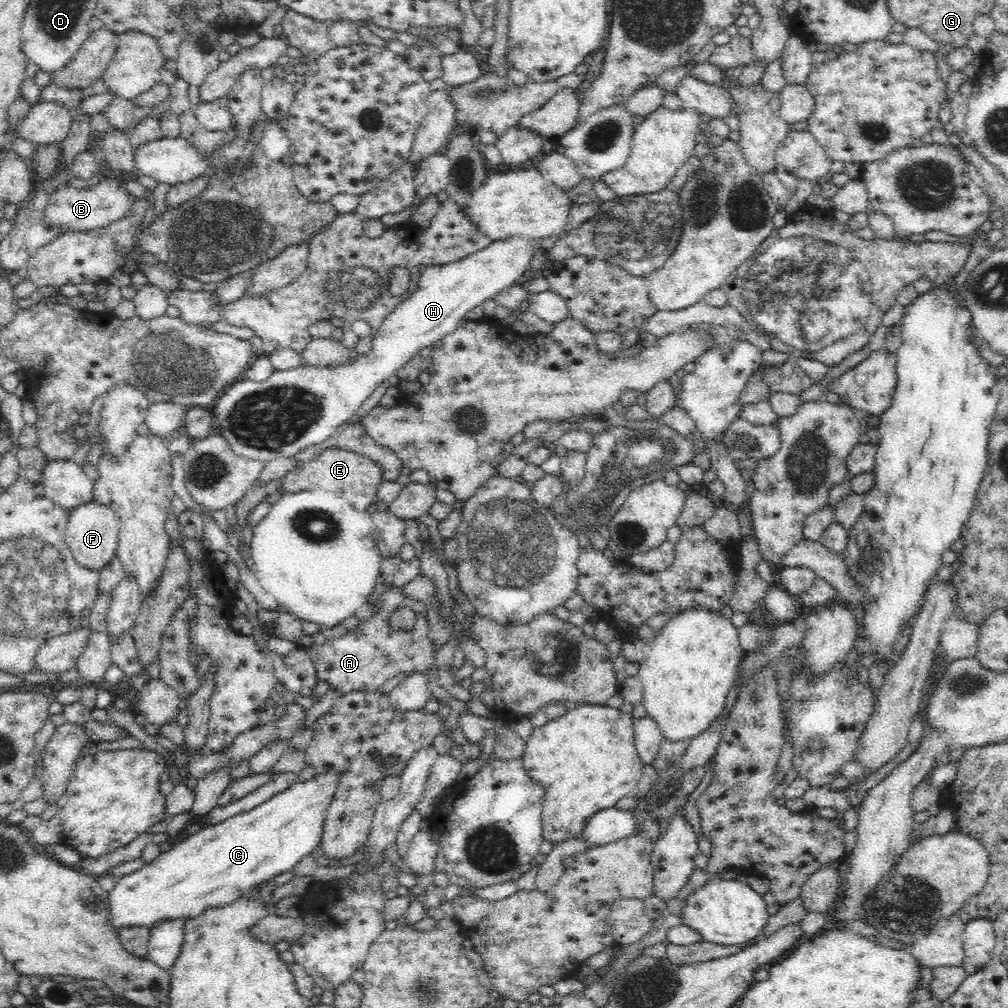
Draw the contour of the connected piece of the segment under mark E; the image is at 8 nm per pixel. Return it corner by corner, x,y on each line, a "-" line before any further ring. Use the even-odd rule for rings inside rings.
333,447
318,454
312,462
299,464
300,466
297,466
290,476
282,479
282,486
274,494
266,496
265,502
274,505
281,498
282,490
285,493
296,493
299,490
304,491
306,488
320,487
321,490
336,493
354,509
367,512
367,509
377,500
378,488
384,481
381,467
372,462
370,458
366,459
358,453
354,453
354,450

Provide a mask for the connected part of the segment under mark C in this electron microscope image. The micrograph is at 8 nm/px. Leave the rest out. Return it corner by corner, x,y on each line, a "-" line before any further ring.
326,772
316,774
309,781
295,783
248,812
237,814
220,824
202,827
142,868
119,878
108,895
112,929
120,930
125,927
152,929
160,922
171,919
182,919
186,922
202,915
208,908
232,904
260,882
292,871
304,856
311,854
321,843
327,806
332,801
339,776
337,772

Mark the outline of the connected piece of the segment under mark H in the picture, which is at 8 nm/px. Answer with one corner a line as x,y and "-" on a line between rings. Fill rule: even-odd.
513,237
504,241
492,241
484,250
478,250
462,260
449,262
444,266
422,266
418,288
410,298
400,302
386,315
378,330
372,334
372,350
368,354
358,355
351,358
347,365
337,367
301,364
295,369
276,370
264,382
254,382
242,377
226,388
211,407
219,434
226,439
234,455
244,460
264,463
280,458
293,458
304,448
321,444
352,418
362,402
368,400
384,380
403,368
410,358
420,354
422,348
429,348
434,342
456,330
466,312
493,298
510,285
517,284
526,268
530,267
534,248
542,248
538,243
541,240

